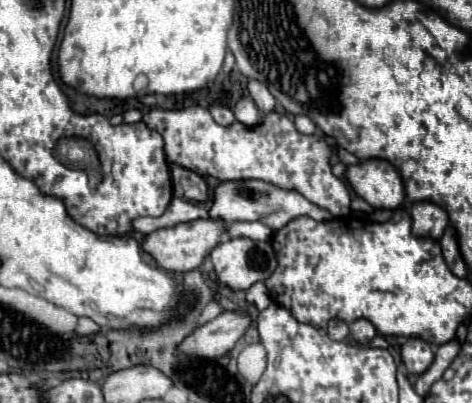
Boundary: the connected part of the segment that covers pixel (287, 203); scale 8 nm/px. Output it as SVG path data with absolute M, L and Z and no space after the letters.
M256 179L222 181L214 189L212 207L208 209L208 213L214 219L220 217L226 225L232 225L234 221L260 221L260 223L264 223L270 229L280 229L282 225L286 225L286 221L292 221L294 217L300 217L300 215L308 215L314 221L328 221L330 219L330 213L326 209L316 207L306 197L302 197L298 191L280 189L280 187L272 185L272 183L256 181Z

